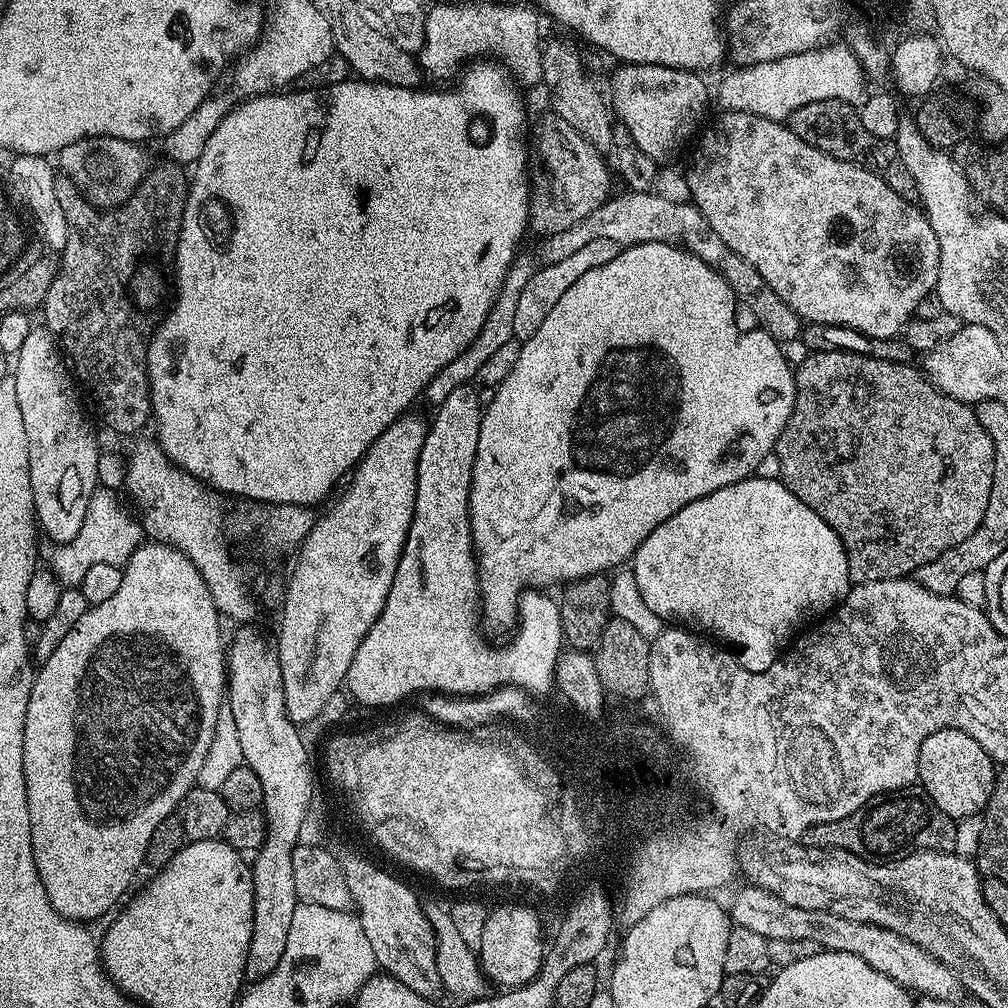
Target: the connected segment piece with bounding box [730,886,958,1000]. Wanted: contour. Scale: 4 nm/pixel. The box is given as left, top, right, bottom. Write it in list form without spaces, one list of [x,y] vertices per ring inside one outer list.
[[[747,887],[742,889],[732,900],[730,919],[735,927],[754,930],[754,934],[762,934],[768,941],[809,940],[810,942],[818,942],[821,949],[830,952],[854,954],[858,958],[862,958],[870,966],[874,966],[874,970],[886,973],[895,984],[900,984],[903,988],[907,988],[909,993],[917,994],[916,992],[921,992],[919,995],[924,998],[951,1000],[957,995],[956,984],[958,988],[958,977],[956,973],[948,969],[942,962],[938,962],[938,958],[926,954],[926,950],[922,950],[922,946],[910,942],[910,938],[902,938],[902,934],[894,934],[894,930],[886,930],[882,926],[874,926],[866,922],[850,922],[850,918],[842,918],[838,914],[819,912],[818,910],[802,910],[798,906],[790,906],[790,902],[782,902],[782,898],[770,894],[765,888]]]

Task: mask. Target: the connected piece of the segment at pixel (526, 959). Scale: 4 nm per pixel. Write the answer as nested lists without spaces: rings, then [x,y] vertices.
[[[504,904],[487,913],[484,918],[482,942],[478,949],[478,959],[482,971],[489,981],[497,980],[504,990],[521,988],[536,979],[544,961],[546,936],[540,933],[540,920],[528,908],[520,904]]]

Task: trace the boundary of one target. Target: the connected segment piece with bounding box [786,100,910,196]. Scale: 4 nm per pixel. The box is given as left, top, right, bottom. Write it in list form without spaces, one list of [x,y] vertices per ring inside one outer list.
[[[847,100],[810,102],[794,110],[786,123],[791,132],[802,138],[802,142],[810,142],[810,146],[842,162],[850,162],[854,166],[862,166],[862,170],[870,170],[870,174],[882,178],[882,182],[886,182],[886,186],[890,186],[890,190],[894,190],[899,196],[909,195],[910,181],[906,166],[902,162],[902,154],[898,154],[891,139],[875,137],[866,130],[857,105],[850,104]]]

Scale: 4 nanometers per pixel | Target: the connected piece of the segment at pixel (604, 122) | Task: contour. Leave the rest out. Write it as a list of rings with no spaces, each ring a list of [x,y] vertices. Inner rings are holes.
[[[552,40],[543,45],[540,57],[544,71],[542,88],[548,91],[548,96],[552,99],[551,111],[570,122],[570,126],[574,126],[574,130],[578,130],[578,134],[590,142],[590,146],[594,146],[601,154],[607,153],[612,147],[614,116],[605,93],[603,96],[596,89],[597,81],[584,66],[581,49],[575,48],[568,40]]]

